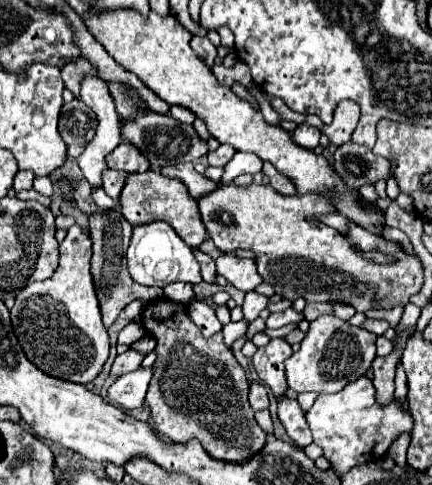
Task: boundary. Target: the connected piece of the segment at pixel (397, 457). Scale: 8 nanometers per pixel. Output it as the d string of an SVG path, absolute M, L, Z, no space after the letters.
M403 433L392 443L388 450L388 456L391 457L400 467L406 467L406 453L410 444L410 434Z

